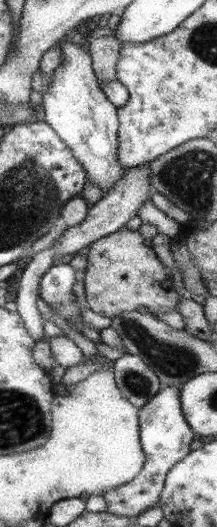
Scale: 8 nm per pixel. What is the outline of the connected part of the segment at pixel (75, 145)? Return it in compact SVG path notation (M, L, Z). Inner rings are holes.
M69 39L58 41L55 47L60 50L62 61L54 69L51 82L41 96L44 122L82 165L87 181L106 192L125 171L117 161L117 107L102 93L88 53Z

